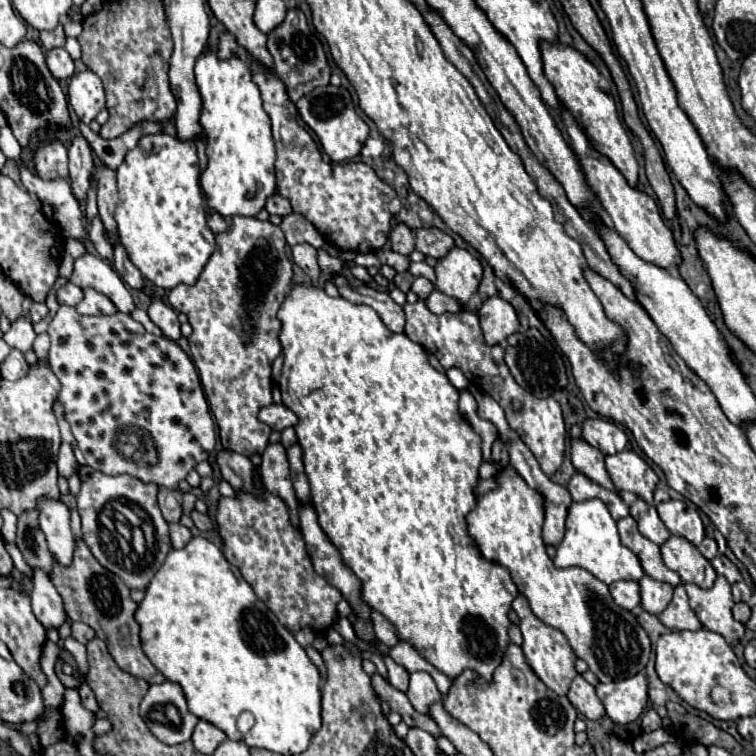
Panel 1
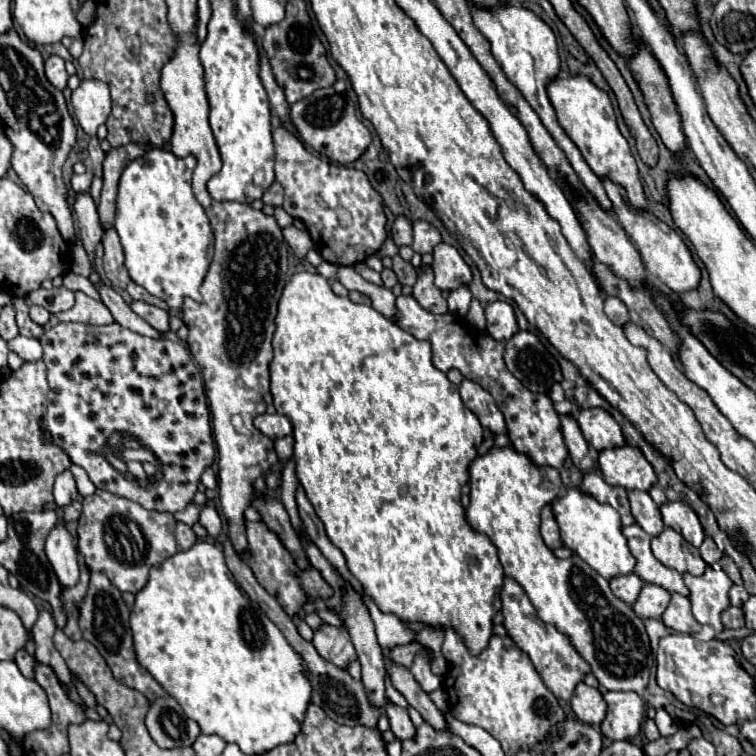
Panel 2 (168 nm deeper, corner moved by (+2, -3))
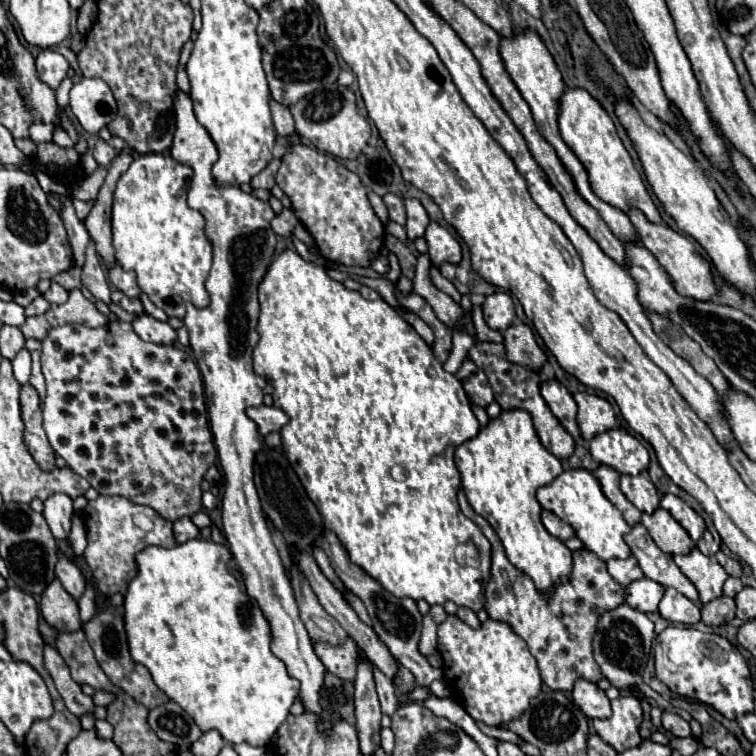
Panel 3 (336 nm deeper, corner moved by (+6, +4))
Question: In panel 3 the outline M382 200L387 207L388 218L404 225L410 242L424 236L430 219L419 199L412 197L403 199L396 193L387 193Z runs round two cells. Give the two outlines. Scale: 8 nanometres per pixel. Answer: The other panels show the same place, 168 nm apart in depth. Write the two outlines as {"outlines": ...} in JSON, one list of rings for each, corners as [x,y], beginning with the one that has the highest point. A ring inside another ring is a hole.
{"outlines":[[[[387,193],[382,197],[382,200],[387,207],[388,218],[397,222],[397,224],[406,224],[406,208],[404,199],[400,198],[396,193]]],[[[406,197],[404,204],[406,208],[406,224],[404,224],[404,227],[409,241],[412,242],[424,236],[430,219],[427,210],[419,199]]]]}

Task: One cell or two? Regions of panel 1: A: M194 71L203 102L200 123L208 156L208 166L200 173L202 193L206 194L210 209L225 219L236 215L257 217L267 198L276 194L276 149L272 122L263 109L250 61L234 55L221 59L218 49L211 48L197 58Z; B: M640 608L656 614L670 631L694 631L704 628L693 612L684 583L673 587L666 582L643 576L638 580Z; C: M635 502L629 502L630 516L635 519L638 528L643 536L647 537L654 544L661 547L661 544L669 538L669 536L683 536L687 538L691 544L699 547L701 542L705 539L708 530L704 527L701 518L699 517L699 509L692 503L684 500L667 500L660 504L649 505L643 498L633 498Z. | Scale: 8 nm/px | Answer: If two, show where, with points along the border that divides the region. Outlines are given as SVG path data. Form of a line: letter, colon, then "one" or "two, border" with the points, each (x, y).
A: one
B: two, border (674, 587), (672, 598), (657, 614)
C: two, border (656, 506), (655, 509), (658, 517), (671, 534)

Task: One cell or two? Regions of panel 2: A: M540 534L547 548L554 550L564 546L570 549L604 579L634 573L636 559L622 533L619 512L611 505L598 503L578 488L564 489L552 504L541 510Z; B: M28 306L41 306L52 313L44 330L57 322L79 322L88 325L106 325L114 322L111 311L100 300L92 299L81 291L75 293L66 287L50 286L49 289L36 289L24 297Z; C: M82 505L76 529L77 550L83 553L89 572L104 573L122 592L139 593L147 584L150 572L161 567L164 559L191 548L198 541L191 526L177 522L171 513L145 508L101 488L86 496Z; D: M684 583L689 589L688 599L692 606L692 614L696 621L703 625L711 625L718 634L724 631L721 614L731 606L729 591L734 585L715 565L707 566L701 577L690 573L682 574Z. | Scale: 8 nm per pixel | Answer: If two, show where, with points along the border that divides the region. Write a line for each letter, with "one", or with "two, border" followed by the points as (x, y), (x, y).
A: two, border (552, 504), (551, 510), (558, 525), (562, 545)
B: two, border (74, 293), (72, 305), (67, 310), (52, 316)
C: two, border (177, 522), (173, 528), (173, 535), (180, 549)
D: one

